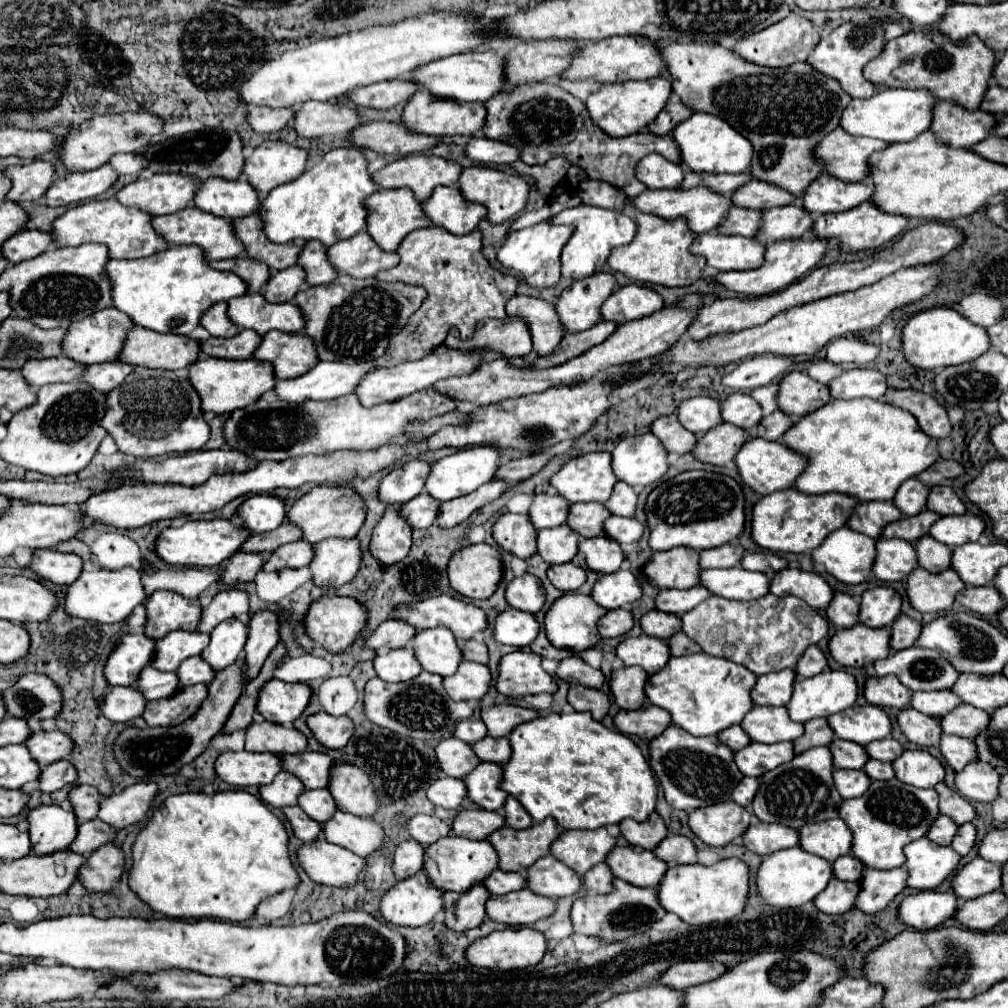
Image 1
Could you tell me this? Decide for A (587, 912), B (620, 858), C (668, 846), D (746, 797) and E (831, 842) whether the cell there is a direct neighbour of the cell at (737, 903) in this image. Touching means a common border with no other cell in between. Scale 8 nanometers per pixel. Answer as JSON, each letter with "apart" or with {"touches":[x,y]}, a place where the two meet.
{"A":{"touches":[659,901]},"B":{"touches":[662,877]},"C":{"touches":[683,863]},"D":"apart","E":"apart"}

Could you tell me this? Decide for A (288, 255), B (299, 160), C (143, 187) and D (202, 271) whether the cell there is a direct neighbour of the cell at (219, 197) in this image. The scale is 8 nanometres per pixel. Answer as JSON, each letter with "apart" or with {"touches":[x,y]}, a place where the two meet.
{"A":{"touches":[242,216]},"B":{"touches":[252,187]},"C":{"touches":[195,193]},"D":"apart"}

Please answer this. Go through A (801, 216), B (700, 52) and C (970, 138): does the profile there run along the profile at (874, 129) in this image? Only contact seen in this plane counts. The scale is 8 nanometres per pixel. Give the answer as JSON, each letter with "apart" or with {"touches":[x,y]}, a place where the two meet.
{"A":"apart","B":{"touches":[842,112]},"C":{"touches":[932,115]}}

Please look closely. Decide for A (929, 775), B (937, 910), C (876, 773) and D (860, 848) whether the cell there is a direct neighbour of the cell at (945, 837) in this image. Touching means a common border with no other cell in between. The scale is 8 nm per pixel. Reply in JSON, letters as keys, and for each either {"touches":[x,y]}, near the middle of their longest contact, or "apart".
{"A":"apart","B":"apart","C":"apart","D":{"touches":[931,825]}}

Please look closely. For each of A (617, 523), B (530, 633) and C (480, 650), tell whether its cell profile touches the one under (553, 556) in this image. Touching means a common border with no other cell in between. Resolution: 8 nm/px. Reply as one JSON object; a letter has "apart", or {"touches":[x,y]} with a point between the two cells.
{"A":"apart","B":"apart","C":"apart"}

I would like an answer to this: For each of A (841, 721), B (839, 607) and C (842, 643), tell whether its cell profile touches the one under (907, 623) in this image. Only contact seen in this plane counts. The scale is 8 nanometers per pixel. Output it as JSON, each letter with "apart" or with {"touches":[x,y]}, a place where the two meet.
{"A":"apart","B":"apart","C":{"touches":[890,638]}}

